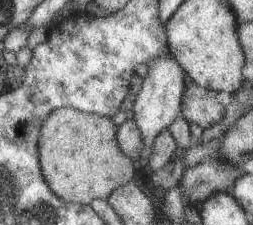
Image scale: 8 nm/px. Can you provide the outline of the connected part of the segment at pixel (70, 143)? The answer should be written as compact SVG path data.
M61 107L43 122L38 148L47 186L53 194L70 203L89 205L93 200L106 199L116 188L142 177L136 161L142 158L144 142L134 119L116 127L111 118Z

